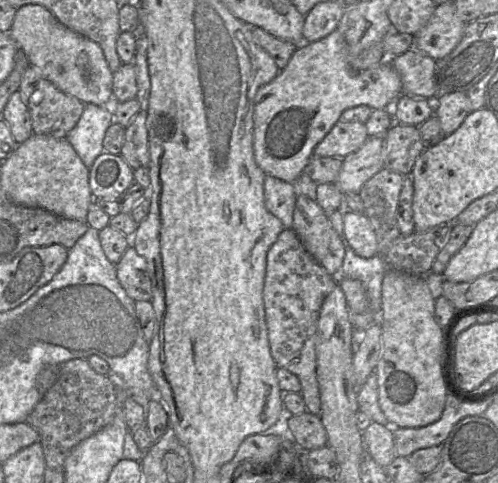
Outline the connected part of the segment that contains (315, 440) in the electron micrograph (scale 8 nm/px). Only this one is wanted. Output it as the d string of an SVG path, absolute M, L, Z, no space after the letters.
M308 411L292 415L286 432L304 450L314 450L328 444L328 434L320 416Z

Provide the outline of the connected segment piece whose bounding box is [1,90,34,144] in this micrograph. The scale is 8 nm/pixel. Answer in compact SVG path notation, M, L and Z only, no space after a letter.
M19 90L11 95L1 116L8 123L17 144L23 143L33 135L31 115Z

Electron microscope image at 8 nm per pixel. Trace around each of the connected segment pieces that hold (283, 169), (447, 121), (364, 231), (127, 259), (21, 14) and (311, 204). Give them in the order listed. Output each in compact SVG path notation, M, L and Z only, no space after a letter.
M335 29L332 33L330 33L327 37L315 41L312 43L301 43L298 44L298 49L293 53L290 58L287 66L280 70L278 75L269 83L261 86L255 96L255 105L254 105L254 140L253 140L253 148L255 154L255 160L258 166L264 171L266 175L270 175L276 178L279 178L288 183L294 183L300 175L305 172L305 169L314 155L315 147L324 139L324 137L330 132L332 127L339 121L341 114L350 108L367 105L371 107L373 110L376 109L386 109L391 108L397 98L402 94L402 81L397 73L397 71L391 66L389 63L389 59L381 63L375 67L364 69L358 71L358 74L351 73L351 66L348 63L348 45L343 36L343 34Z
M465 92L448 93L434 99L434 115L445 136L457 130L471 112L471 101Z
M344 209L344 237L353 251L362 258L378 255L377 236L371 221L364 213Z
M128 246L116 264L116 274L121 286L132 300L151 301L153 293L148 266L134 246Z
M38 4L18 8L9 34L27 55L30 66L36 67L61 91L84 104L111 107L113 73L98 43L66 27L50 10Z
M305 195L297 197L292 229L308 253L327 273L340 277L345 246L328 214L316 201Z

